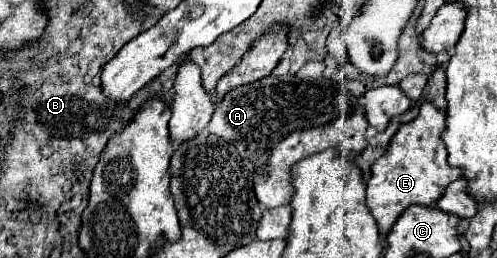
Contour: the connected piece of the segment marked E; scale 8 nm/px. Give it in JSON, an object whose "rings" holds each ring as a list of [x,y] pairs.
{"rings":[[[424,101],[420,113],[410,123],[402,123],[396,135],[390,139],[390,145],[382,157],[372,163],[372,177],[368,181],[368,207],[378,221],[382,237],[386,237],[390,225],[398,215],[410,205],[434,207],[438,197],[446,191],[446,185],[460,179],[460,173],[452,169],[446,161],[446,145],[442,143],[442,131],[446,127],[446,111],[434,107],[430,101]]]}

